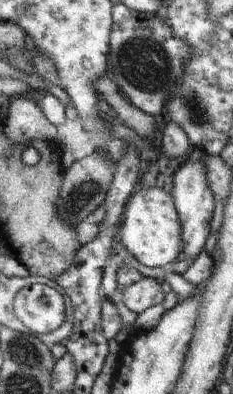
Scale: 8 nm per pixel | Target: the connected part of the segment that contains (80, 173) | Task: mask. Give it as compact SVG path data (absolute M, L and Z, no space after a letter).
M95 150L90 156L75 161L64 172L62 186L55 200L55 211L61 223L74 228L81 221L86 221L89 212L98 210L106 200L112 179L114 178L115 162L107 152L99 153Z

